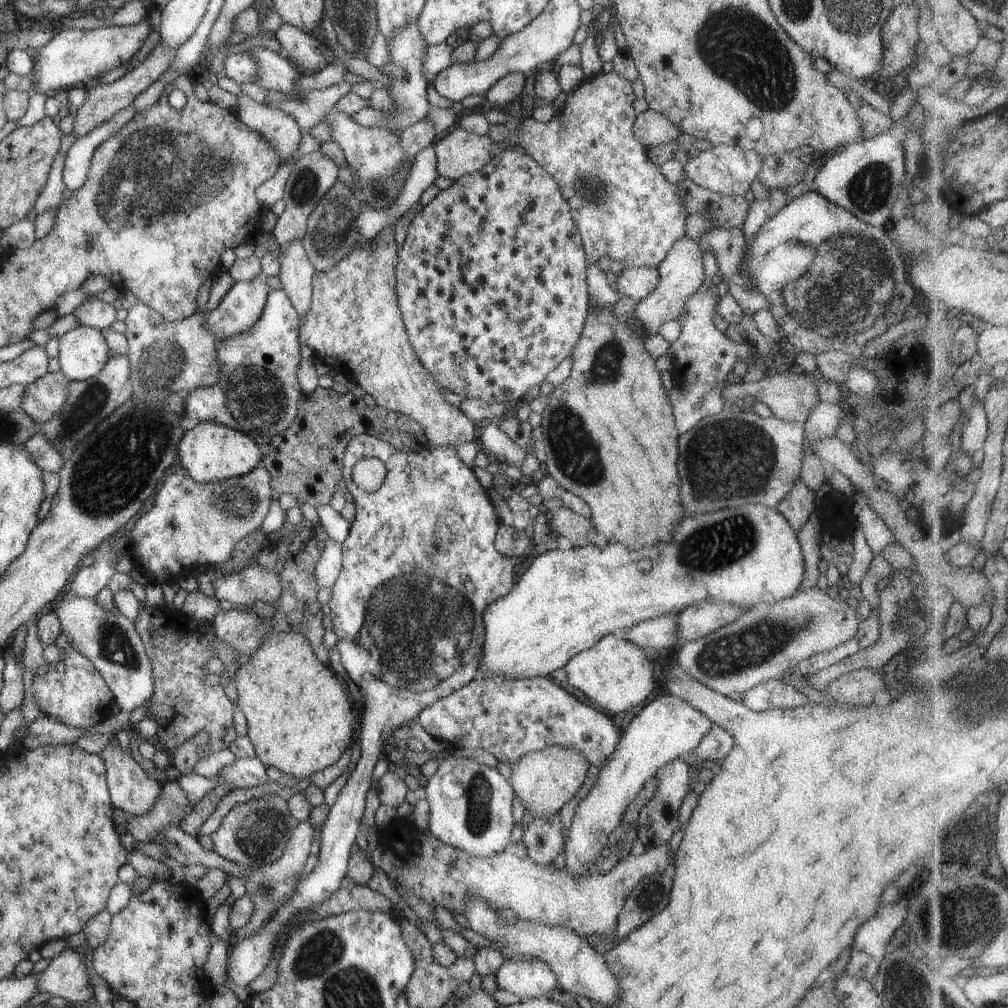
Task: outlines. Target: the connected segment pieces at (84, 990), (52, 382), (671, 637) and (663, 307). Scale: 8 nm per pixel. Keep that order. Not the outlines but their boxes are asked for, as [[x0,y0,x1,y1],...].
[[36,949,93,1004],[20,370,70,424],[624,612,680,652],[633,237,706,335]]

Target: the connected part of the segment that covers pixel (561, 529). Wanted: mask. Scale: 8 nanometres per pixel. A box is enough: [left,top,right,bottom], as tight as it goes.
[551,506,596,545]

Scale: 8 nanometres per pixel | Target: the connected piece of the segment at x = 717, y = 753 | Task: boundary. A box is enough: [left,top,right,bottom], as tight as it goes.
[692,723,734,771]

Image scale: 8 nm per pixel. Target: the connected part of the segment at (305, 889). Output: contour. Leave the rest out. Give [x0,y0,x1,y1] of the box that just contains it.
[225,433,516,989]

